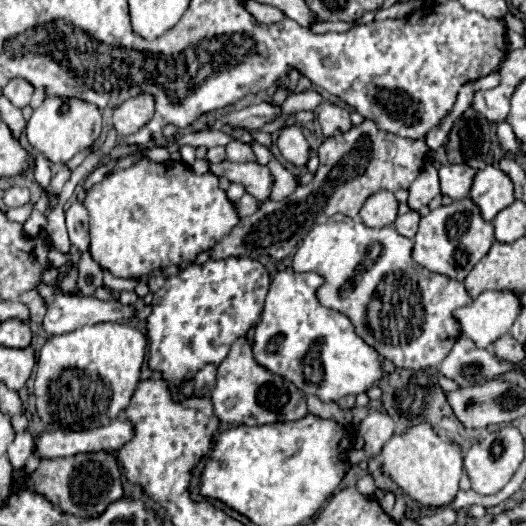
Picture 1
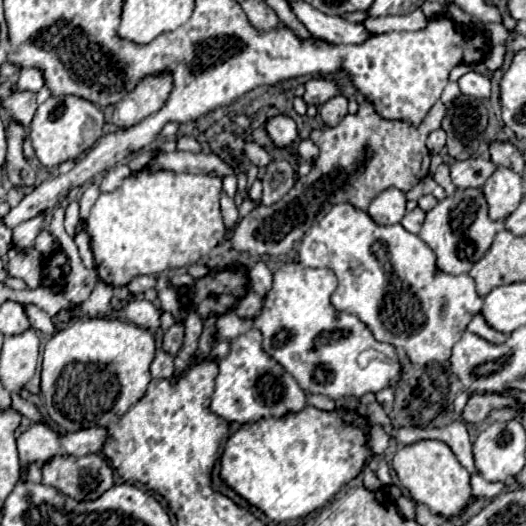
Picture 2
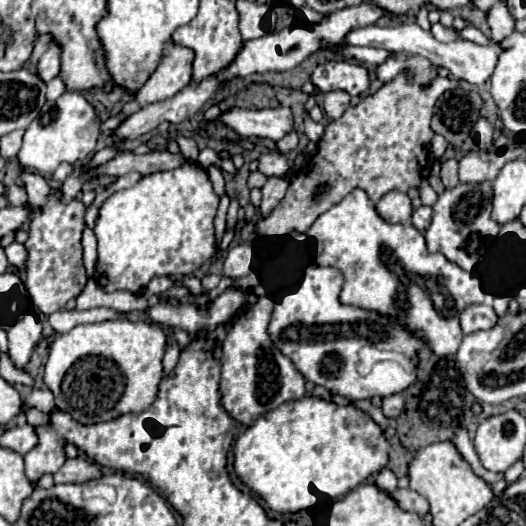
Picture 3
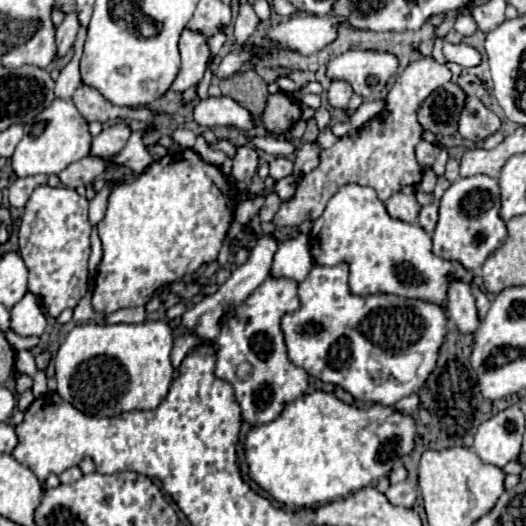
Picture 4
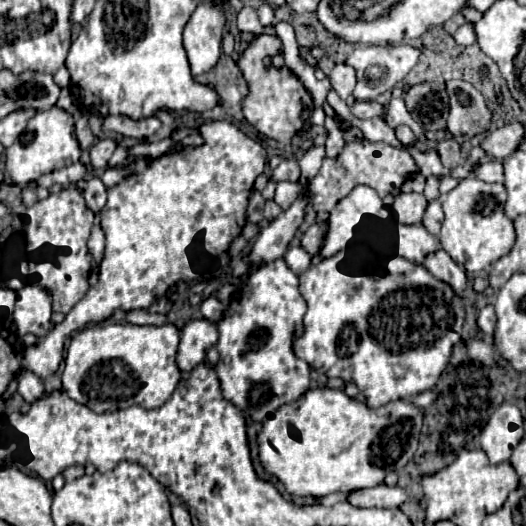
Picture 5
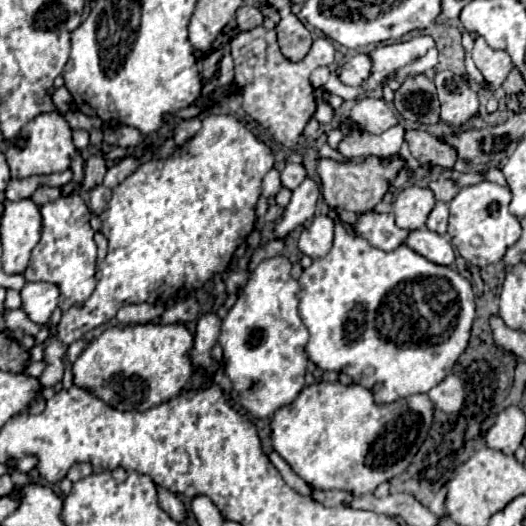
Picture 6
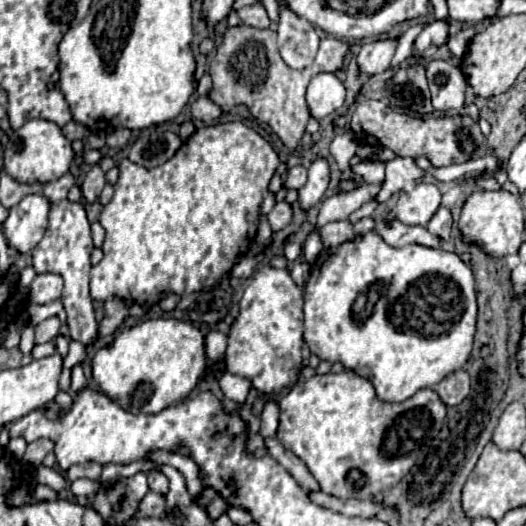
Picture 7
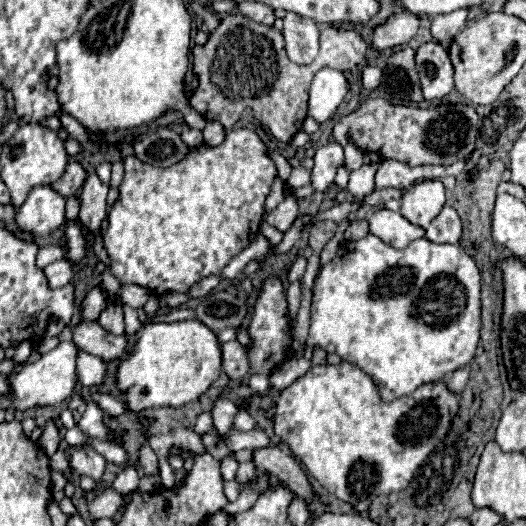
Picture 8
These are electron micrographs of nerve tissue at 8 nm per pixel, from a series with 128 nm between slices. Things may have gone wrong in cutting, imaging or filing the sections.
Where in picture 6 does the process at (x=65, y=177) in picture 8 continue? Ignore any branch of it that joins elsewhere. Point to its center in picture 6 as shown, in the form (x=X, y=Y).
(x=50, y=194)

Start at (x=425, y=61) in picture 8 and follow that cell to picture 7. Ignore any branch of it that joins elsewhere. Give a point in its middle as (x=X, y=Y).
(x=448, y=85)

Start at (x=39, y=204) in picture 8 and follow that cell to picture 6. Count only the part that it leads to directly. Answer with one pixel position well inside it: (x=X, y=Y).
(x=21, y=223)

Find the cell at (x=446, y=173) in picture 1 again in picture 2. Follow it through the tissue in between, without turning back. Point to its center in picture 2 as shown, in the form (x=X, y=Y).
(x=467, y=173)

